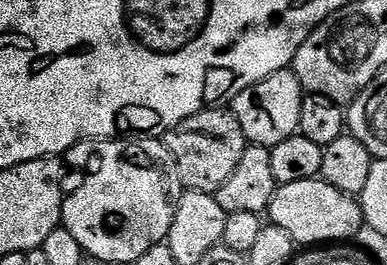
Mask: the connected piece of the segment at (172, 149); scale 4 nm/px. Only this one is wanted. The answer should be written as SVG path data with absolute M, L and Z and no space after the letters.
M209 109L174 125L162 142L172 157L175 174L187 190L215 193L226 185L230 173L234 173L242 153L246 153L249 141L242 133L236 116L228 109Z

